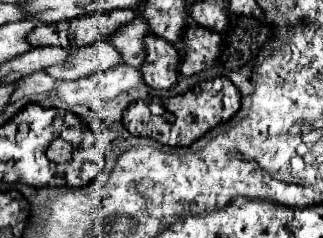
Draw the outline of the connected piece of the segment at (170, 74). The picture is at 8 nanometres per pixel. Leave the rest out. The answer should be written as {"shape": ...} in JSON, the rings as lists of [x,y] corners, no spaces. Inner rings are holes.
{"shape":[[[152,34],[144,38],[144,46],[148,52],[148,56],[144,56],[144,68],[140,68],[144,84],[160,90],[172,88],[178,80],[178,64],[180,64],[178,50],[166,40],[156,38]]]}

